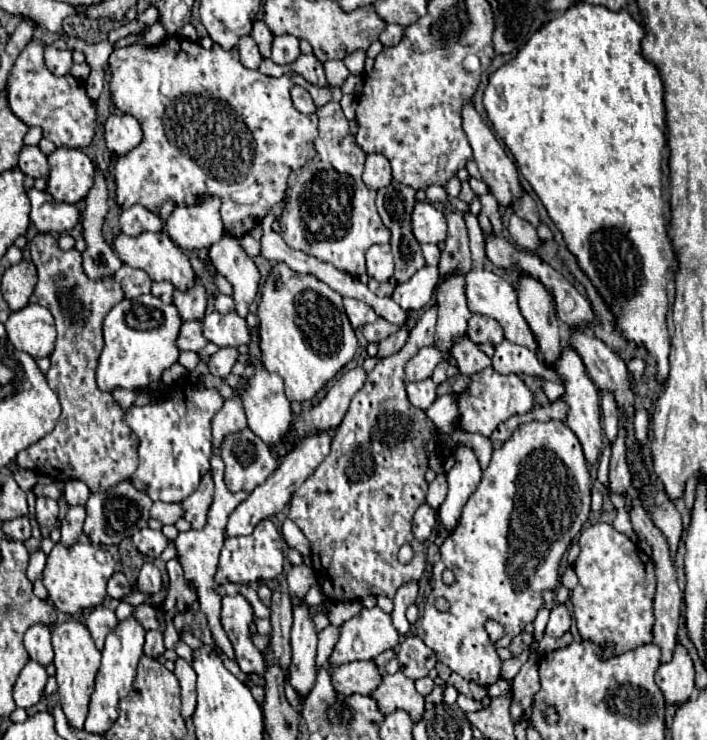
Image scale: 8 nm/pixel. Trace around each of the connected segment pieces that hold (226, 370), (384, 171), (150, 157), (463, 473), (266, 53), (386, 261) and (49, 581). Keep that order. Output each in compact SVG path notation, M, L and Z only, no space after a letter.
M232 347L226 349L218 349L210 359L208 359L208 369L212 375L216 377L226 377L232 371L232 365L238 359L238 351Z
M378 153L368 155L366 157L366 169L364 169L362 181L372 191L378 191L382 187L388 187L390 181L392 181L388 159L384 155L378 155Z
M168 35L160 45L142 45L142 43L134 43L130 47L124 47L124 49L114 49L112 55L110 55L110 61L108 61L108 71L110 71L110 93L112 93L112 103L116 105L116 109L120 109L122 113L126 115L132 115L138 119L140 127L142 127L142 141L138 147L134 147L128 155L124 157L118 157L116 163L114 163L114 181L116 181L116 203L118 207L124 211L126 207L132 207L140 201L142 207L146 207L148 211L154 211L158 213L160 207L166 203L166 201L172 201L174 205L178 207L184 207L186 205L186 193L214 193L216 197L220 197L222 201L222 207L220 207L220 213L222 213L222 223L224 223L224 231L226 235L232 235L232 237L242 237L246 235L250 229L254 229L262 219L264 215L274 207L278 205L282 199L284 199L284 193L286 193L286 179L290 175L292 169L296 167L302 167L306 165L312 157L314 157L314 149L312 149L312 141L314 137L318 135L318 117L316 113L312 115L304 115L300 111L294 109L292 105L292 99L290 99L290 89L294 85L300 85L304 89L308 89L308 93L312 95L314 99L314 105L316 107L322 107L326 103L332 101L332 93L328 87L318 87L318 85L312 85L312 83L306 83L306 79L302 79L302 75L294 73L294 71L288 71L284 73L282 77L268 77L268 75L262 75L260 71L252 71L248 67L244 67L240 63L240 57L238 57L238 51L232 49L232 51L224 51L218 43L212 45L212 49L204 49L200 43L194 43L190 39L184 39L180 35Z
M464 445L456 447L456 463L446 473L448 495L444 503L438 507L438 519L446 531L454 531L454 527L458 525L462 507L466 499L476 491L480 479L482 479L482 469L478 465L474 451Z
M256 19L250 35L252 35L252 39L256 41L256 45L260 47L262 57L264 57L264 59L268 59L268 57L270 57L270 45L272 45L272 39L274 39L272 31L266 27L266 23L264 23L264 21L258 21L258 19Z
M374 245L366 253L368 275L378 281L388 281L394 275L394 261L390 245Z
M56 543L52 549L46 569L44 569L44 587L48 589L48 599L52 605L68 615L74 615L82 609L94 609L102 605L106 597L106 583L116 571L116 561L112 555L102 547L92 547L90 543L76 543L74 547L66 549L64 545Z

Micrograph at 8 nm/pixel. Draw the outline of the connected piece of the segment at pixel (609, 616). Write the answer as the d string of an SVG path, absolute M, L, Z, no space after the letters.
M608 523L584 527L580 533L580 555L574 563L578 585L572 591L576 625L582 639L594 643L614 643L606 655L624 653L652 641L652 601L656 591L656 573L650 557L640 551L626 535Z

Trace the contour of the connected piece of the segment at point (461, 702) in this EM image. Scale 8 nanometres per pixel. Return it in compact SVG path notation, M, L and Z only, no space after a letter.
M458 695L458 707L464 711L464 713L472 713L472 711L480 711L480 709L484 709L484 705L480 703L480 701L474 701L474 699L470 699L470 697L466 697L466 695Z

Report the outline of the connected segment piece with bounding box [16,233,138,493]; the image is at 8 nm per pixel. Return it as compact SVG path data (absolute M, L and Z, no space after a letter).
M38 233L30 243L30 253L32 253L32 263L36 265L36 271L38 271L38 285L34 289L34 295L38 297L38 303L42 307L50 309L50 313L54 315L56 331L58 331L56 347L50 355L52 367L46 373L46 379L62 403L62 415L56 427L48 435L44 435L38 443L32 443L28 449L20 451L16 461L18 465L32 469L38 475L48 475L54 481L80 479L90 487L92 493L102 493L108 487L118 485L120 481L130 479L138 467L138 453L134 451L134 447L138 447L138 437L126 425L122 407L118 407L118 403L112 399L110 393L100 391L94 379L98 355L102 353L102 347L104 347L104 339L102 339L104 317L110 313L110 307L114 307L116 303L124 299L124 293L122 293L122 287L112 277L98 279L98 281L90 279L82 271L82 253L76 249L68 249L68 251L60 249L56 237L52 237L50 233Z

